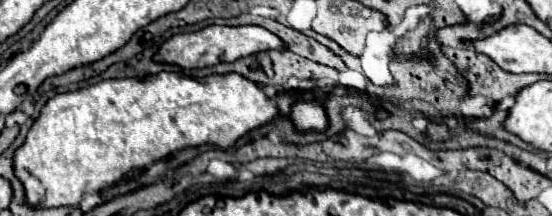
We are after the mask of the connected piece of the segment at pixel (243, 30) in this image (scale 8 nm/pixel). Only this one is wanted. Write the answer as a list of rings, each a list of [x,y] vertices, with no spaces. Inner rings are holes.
[[[207,25],[201,31],[195,33],[179,33],[173,35],[169,41],[163,43],[159,53],[155,55],[155,61],[163,63],[173,63],[183,69],[199,69],[199,67],[209,67],[217,65],[221,61],[237,61],[247,55],[255,55],[257,51],[269,51],[269,49],[281,49],[285,43],[271,31],[259,25],[239,25],[239,27],[227,27],[227,25]]]

